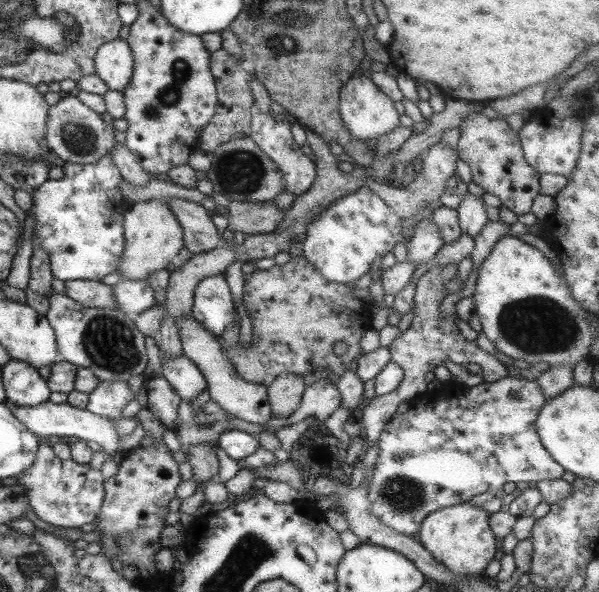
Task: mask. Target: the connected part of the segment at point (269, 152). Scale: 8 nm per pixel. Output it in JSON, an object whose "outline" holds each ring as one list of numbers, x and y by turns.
{"outline":[[252,108,248,137,257,145,257,148,261,149,276,164,277,170,281,170,283,186,285,186,284,191,298,197,307,188,311,187,312,182,315,180,316,164,301,151,301,146,293,141,289,128,290,124,288,122,276,122,272,114,261,113,259,109]]}

